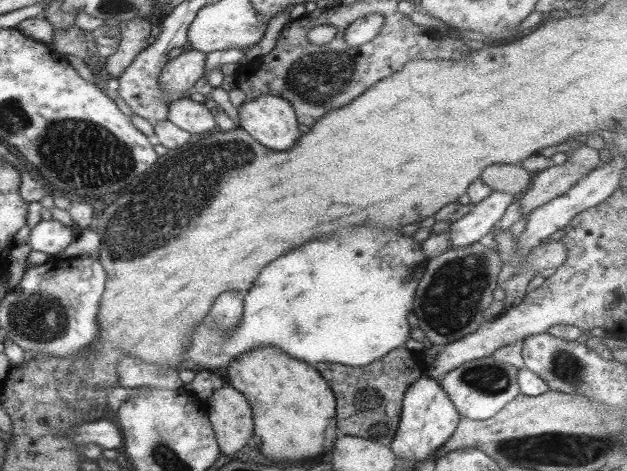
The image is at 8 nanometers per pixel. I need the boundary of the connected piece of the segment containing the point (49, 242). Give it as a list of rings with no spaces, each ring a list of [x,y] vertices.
[[[56,218],[41,221],[30,231],[30,234],[28,243],[32,250],[45,253],[52,258],[57,258],[58,254],[65,250],[76,236],[70,227]]]

